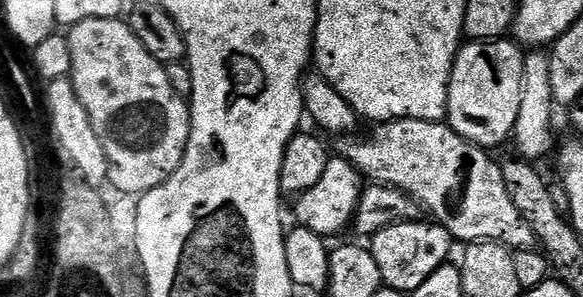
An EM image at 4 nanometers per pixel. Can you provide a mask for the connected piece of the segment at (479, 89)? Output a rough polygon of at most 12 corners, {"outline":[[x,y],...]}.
{"outline":[[461,44],[446,123],[492,151],[522,107],[525,50]]}

